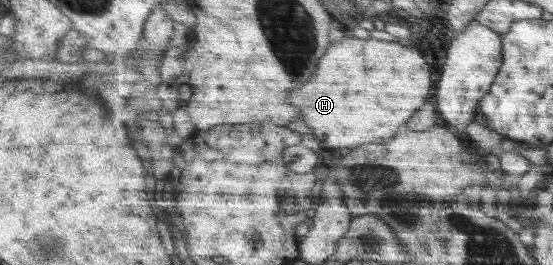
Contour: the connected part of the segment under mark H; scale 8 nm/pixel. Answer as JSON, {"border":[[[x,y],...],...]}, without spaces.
{"border":[[[346,36],[342,42],[332,44],[332,50],[324,56],[320,70],[316,70],[316,78],[308,82],[306,88],[294,92],[292,104],[304,110],[304,120],[320,142],[324,142],[325,152],[354,148],[368,142],[390,140],[398,134],[398,130],[420,110],[432,90],[432,67],[424,54],[416,48],[408,48],[401,42],[382,41],[378,39],[360,39]]]}

